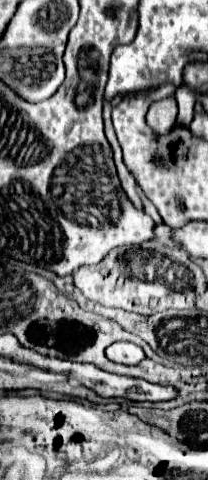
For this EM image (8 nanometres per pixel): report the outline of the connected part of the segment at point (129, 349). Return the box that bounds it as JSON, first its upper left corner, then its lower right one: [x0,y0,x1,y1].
[107,341,141,365]

